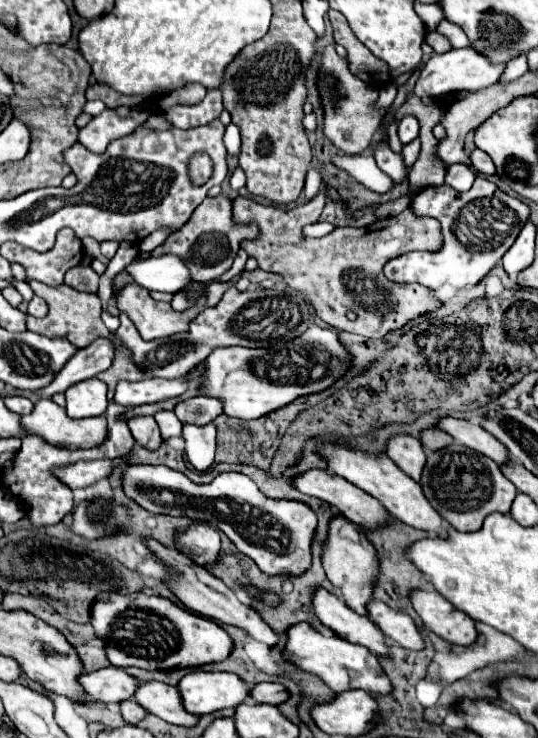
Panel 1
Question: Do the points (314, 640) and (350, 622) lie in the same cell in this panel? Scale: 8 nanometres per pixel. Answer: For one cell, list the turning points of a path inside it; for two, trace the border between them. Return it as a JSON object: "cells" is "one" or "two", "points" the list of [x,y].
{"cells":"two","points":[[327,631],[335,633],[337,636],[342,636],[345,640],[349,640],[349,642],[364,646],[378,657]]}

